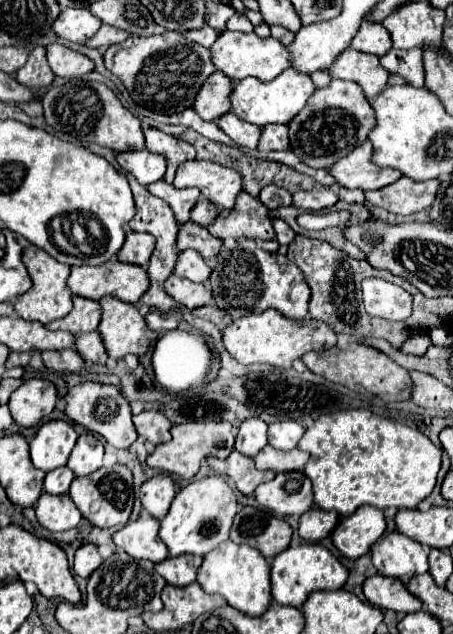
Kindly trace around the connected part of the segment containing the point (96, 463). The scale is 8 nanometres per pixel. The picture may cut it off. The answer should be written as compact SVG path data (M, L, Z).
M86 432L78 438L74 450L70 452L68 458L68 468L76 476L86 476L96 472L102 466L102 456L104 456L104 446L98 436Z

